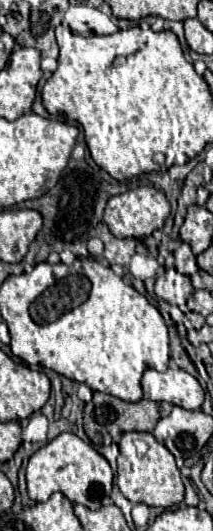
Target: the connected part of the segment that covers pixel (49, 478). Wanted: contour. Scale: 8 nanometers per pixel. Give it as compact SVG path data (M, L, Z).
M63 432L55 440L47 442L29 458L27 464L27 492L35 502L45 502L53 492L63 492L73 504L83 504L89 510L97 510L109 500L111 486L113 470L109 462L71 432Z

